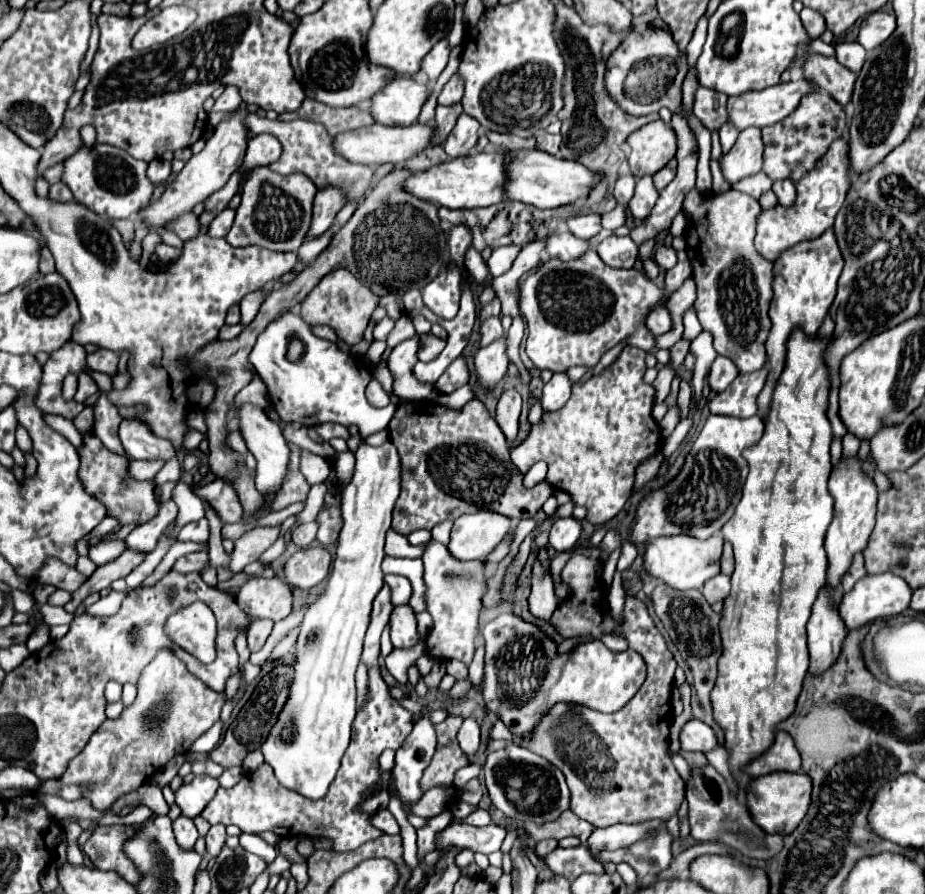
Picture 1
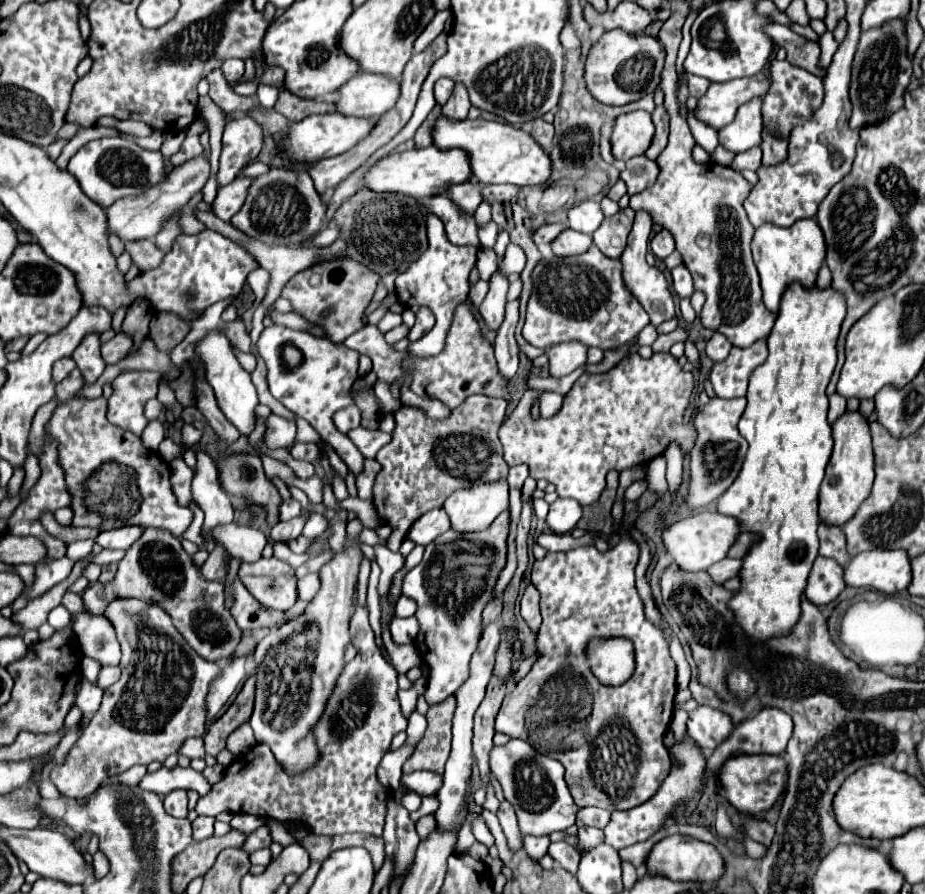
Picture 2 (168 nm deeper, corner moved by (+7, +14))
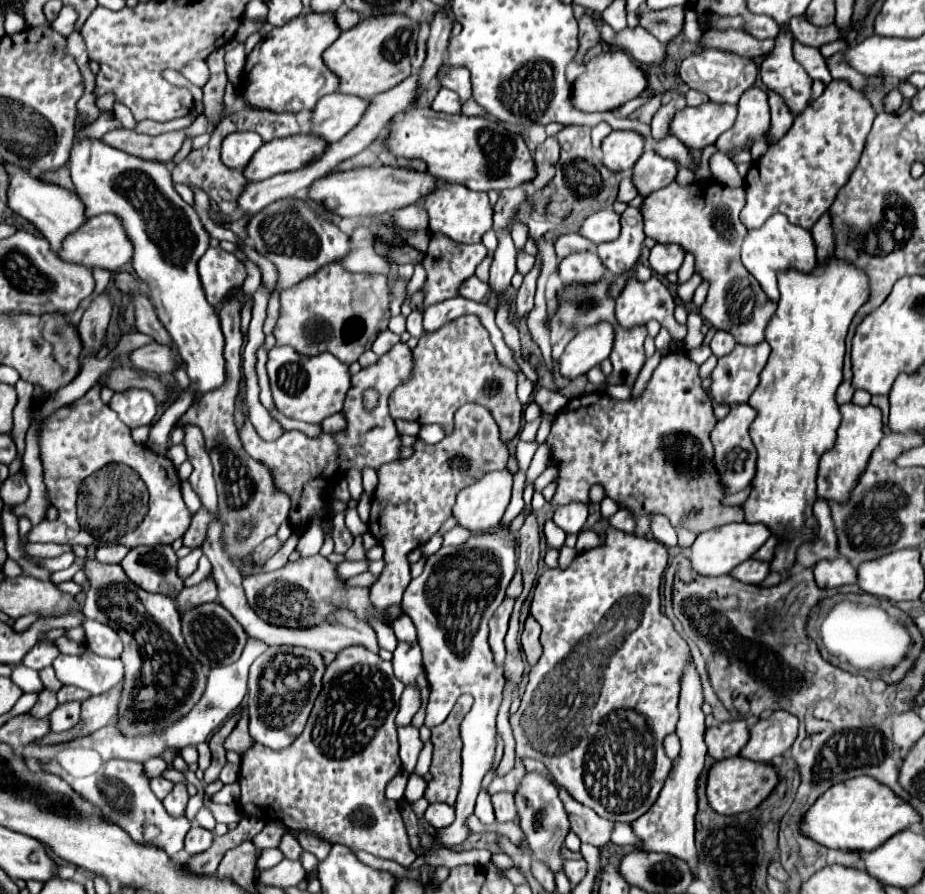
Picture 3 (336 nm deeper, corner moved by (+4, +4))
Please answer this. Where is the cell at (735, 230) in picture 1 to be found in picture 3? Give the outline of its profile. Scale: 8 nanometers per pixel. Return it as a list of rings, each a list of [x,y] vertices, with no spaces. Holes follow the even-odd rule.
[[[708,178],[686,186],[674,180],[670,186],[646,196],[640,212],[646,236],[656,242],[676,242],[696,258],[696,274],[710,284],[708,298],[700,308],[702,318],[716,330],[732,334],[738,344],[754,346],[764,340],[764,330],[776,312],[776,304],[768,300],[756,278],[740,260],[740,246],[744,234],[748,234],[746,226],[740,222],[742,208],[744,188],[732,188]]]

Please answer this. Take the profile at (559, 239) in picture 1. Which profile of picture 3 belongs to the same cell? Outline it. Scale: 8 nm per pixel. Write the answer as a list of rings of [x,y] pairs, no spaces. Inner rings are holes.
[[[586,250],[586,252],[574,252],[566,256],[560,266],[560,278],[564,284],[568,282],[596,282],[604,276],[606,268],[600,262],[596,250]]]

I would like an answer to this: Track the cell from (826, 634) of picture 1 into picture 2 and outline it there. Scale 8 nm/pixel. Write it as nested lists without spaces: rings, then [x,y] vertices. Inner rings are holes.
[[[817,556],[807,578],[805,596],[809,596],[813,604],[821,606],[835,600],[843,588],[843,568],[831,558]]]

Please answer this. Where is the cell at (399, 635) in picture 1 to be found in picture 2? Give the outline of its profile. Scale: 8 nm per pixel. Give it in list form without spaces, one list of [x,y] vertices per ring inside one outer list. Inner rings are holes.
[[[393,618],[391,636],[395,644],[413,644],[417,636],[417,618]]]

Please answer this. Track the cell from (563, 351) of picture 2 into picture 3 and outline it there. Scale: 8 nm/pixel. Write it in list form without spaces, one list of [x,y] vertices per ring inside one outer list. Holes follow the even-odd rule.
[[[608,322],[580,330],[560,358],[560,374],[574,380],[610,356],[614,330]]]

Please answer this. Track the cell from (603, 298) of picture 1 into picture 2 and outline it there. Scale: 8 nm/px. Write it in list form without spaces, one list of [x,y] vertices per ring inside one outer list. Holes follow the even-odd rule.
[[[595,246],[581,256],[543,260],[533,270],[533,294],[523,326],[523,336],[533,346],[549,348],[565,340],[581,340],[601,350],[617,350],[637,338],[649,322],[649,314],[629,296],[621,280],[621,262],[609,260]]]

